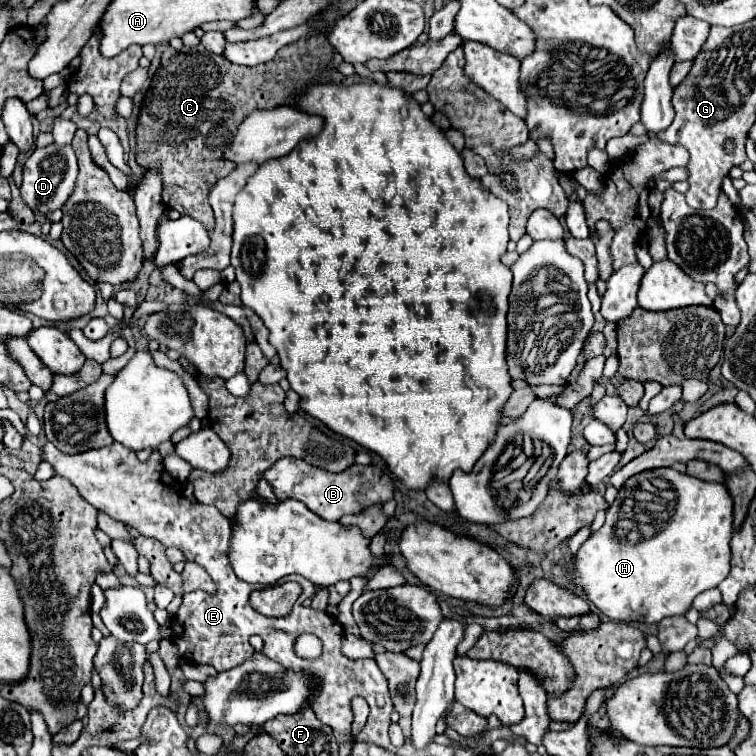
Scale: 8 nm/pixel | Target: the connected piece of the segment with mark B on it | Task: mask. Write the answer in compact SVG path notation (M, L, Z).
M280 458L276 464L272 464L264 478L272 484L276 498L298 498L304 502L314 514L318 514L324 520L340 520L344 514L358 514L370 506L384 504L392 500L394 496L394 484L392 480L376 466L350 466L344 472L332 474L328 470L322 470L318 466L312 466L300 458Z

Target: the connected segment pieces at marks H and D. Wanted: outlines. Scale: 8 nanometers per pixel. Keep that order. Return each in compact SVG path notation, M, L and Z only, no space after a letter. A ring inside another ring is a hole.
M654 468L654 470L640 472L640 474L632 476L632 478L628 478L626 484L620 488L616 500L612 502L612 506L606 512L604 526L582 544L582 548L578 550L576 556L570 558L574 582L578 586L582 586L584 592L588 594L588 598L594 602L594 606L602 614L610 616L612 620L638 620L638 622L652 624L652 622L660 622L666 616L684 614L684 612L688 612L688 608L692 606L692 600L700 592L704 592L708 588L716 588L726 578L726 574L730 572L730 540L732 540L732 532L734 532L732 522L734 522L734 500L730 496L726 484L722 484L722 482L706 482L706 480L694 478L694 476L686 474L686 472L678 472L674 468Z
M50 144L46 148L36 148L24 164L20 196L22 196L24 204L34 214L48 214L48 212L60 210L74 190L76 174L78 174L78 164L76 164L76 156L74 156L72 146L60 148L56 144Z

